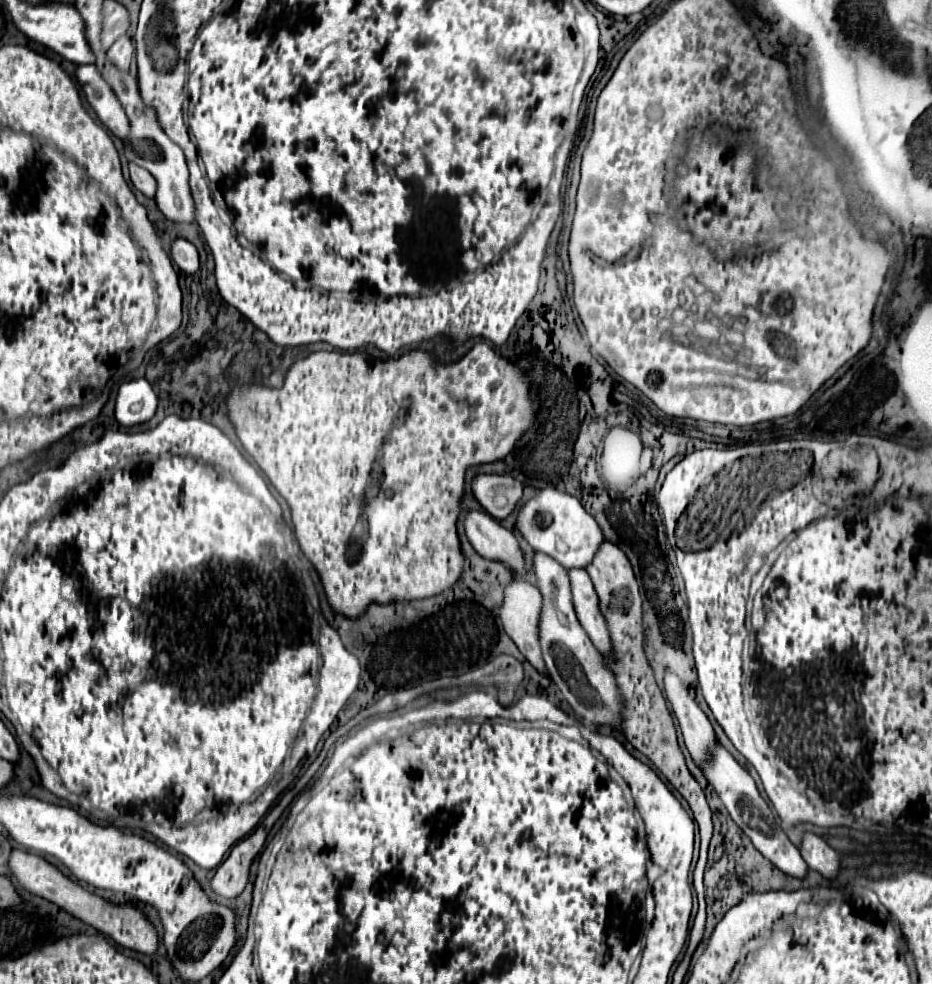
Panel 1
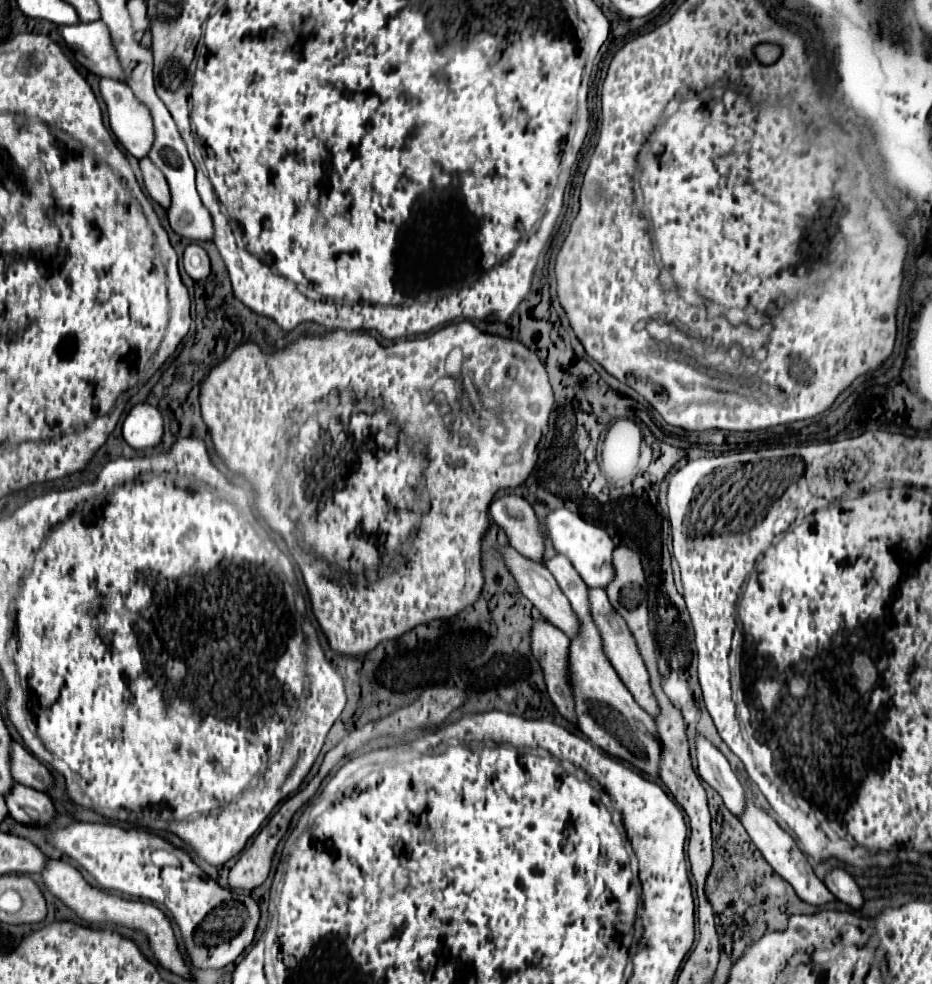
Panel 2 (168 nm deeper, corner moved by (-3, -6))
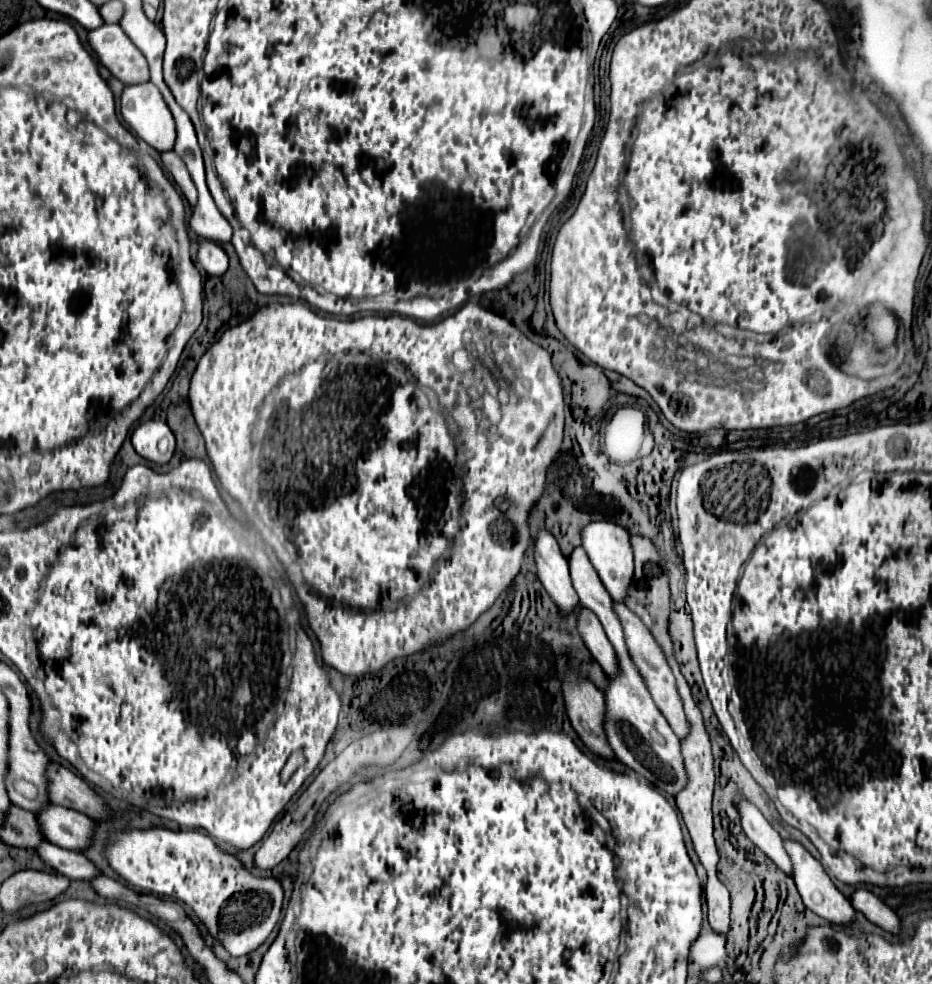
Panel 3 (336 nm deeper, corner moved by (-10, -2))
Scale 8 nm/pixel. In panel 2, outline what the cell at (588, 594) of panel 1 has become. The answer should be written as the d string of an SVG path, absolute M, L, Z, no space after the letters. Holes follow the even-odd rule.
M589 588L589 600L591 600L591 614L593 614L593 620L603 636L603 646L605 646L605 654L609 658L609 662L613 664L613 668L617 670L619 678L623 680L623 684L629 688L629 692L633 694L635 702L645 710L649 712L653 718L659 714L659 706L657 706L657 700L653 696L653 690L649 686L649 674L647 674L647 668L643 664L643 658L637 650L637 644L635 644L635 638L629 630L629 626L625 624L625 620L615 612L615 608L609 604L607 600L607 594L605 590L601 588Z

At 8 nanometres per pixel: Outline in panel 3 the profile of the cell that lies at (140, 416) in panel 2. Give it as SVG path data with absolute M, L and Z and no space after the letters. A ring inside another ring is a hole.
M150 418L146 422L142 422L134 434L132 434L132 444L136 448L136 452L150 460L150 462L156 462L156 464L166 464L170 458L172 458L172 452L174 452L174 434L172 430L168 428L168 424L164 420L158 420L158 418ZM162 438L168 438L170 446L166 450L166 454L162 454L158 450L158 442Z

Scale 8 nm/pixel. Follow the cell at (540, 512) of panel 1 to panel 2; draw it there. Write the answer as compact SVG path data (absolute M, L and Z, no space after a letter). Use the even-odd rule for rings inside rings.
M567 508L553 510L547 516L547 532L551 534L551 542L559 554L565 554L579 576L585 580L589 588L607 588L609 582L615 578L615 568L613 568L613 550L615 544L609 538L609 534L593 524L587 524L581 516L569 512Z

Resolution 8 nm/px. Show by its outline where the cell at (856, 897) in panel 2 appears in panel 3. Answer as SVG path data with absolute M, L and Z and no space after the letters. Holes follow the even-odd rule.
M858 888L852 898L850 898L854 910L862 912L870 922L874 922L876 926L888 930L888 932L898 932L898 916L880 900L876 898L870 890L866 888Z

